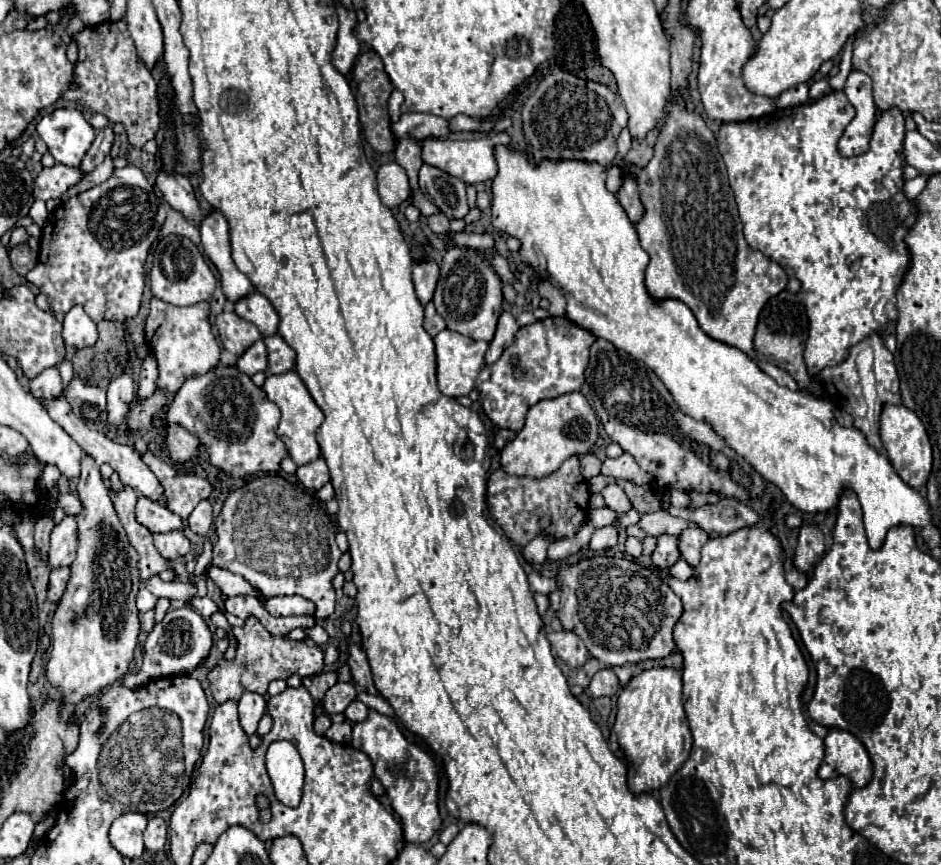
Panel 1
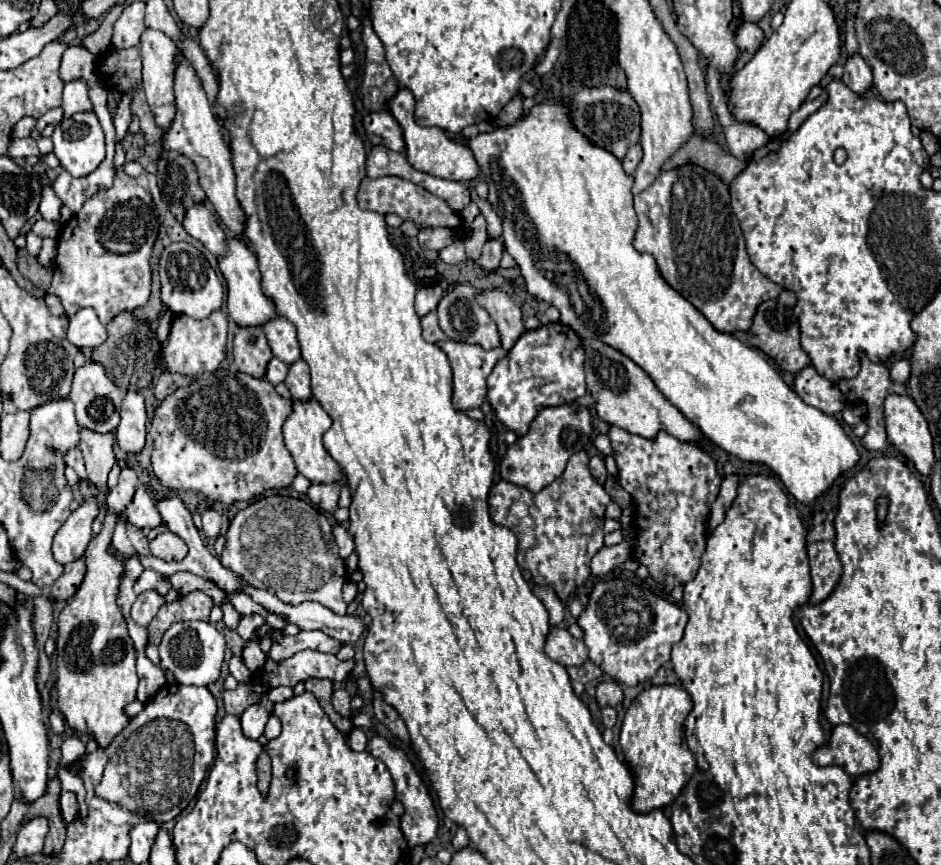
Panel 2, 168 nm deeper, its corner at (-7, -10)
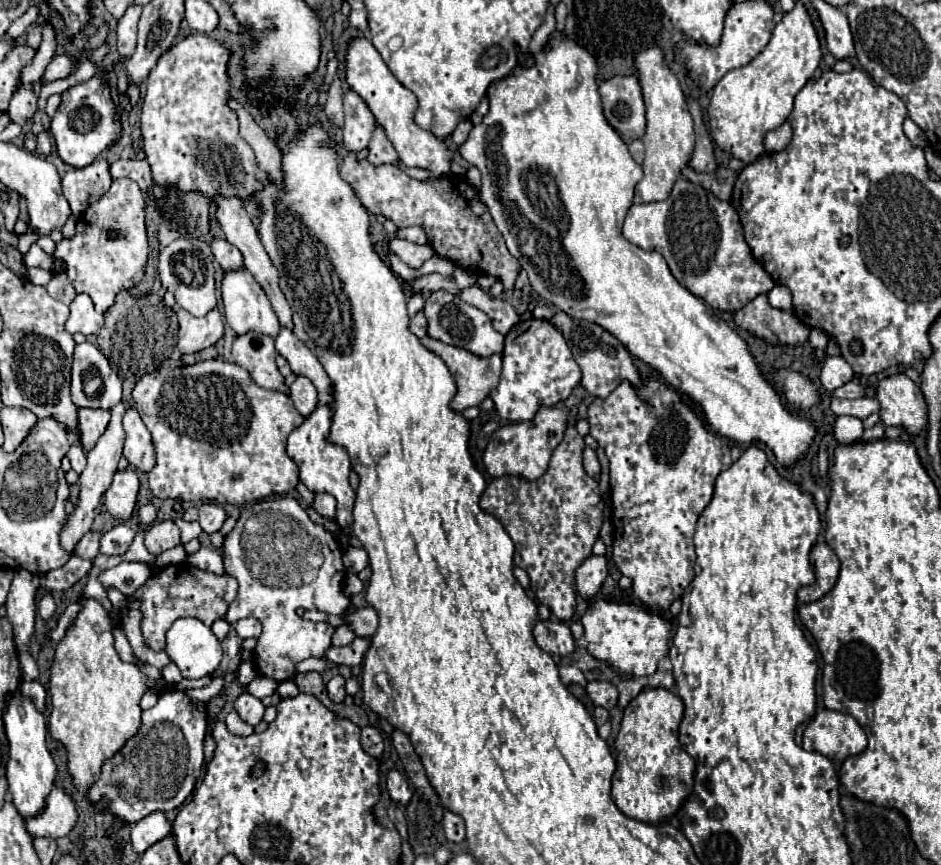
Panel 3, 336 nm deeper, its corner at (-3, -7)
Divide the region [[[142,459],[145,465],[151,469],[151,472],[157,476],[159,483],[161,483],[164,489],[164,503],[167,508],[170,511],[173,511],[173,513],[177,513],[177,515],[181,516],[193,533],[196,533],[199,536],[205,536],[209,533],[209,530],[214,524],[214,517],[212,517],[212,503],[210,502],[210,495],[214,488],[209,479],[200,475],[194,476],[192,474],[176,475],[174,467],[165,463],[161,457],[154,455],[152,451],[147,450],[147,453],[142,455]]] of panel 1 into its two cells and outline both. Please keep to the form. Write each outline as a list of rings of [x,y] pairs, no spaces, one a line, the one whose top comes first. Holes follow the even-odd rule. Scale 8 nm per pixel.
[[[147,450],[147,453],[142,455],[142,459],[161,483],[167,508],[184,520],[189,518],[200,501],[210,500],[214,488],[206,477],[192,474],[176,475],[174,467],[165,463],[152,451]]]
[[[210,500],[200,501],[197,507],[193,509],[191,515],[189,515],[189,518],[185,520],[189,529],[199,536],[205,536],[209,533],[209,530],[214,524],[211,504]]]

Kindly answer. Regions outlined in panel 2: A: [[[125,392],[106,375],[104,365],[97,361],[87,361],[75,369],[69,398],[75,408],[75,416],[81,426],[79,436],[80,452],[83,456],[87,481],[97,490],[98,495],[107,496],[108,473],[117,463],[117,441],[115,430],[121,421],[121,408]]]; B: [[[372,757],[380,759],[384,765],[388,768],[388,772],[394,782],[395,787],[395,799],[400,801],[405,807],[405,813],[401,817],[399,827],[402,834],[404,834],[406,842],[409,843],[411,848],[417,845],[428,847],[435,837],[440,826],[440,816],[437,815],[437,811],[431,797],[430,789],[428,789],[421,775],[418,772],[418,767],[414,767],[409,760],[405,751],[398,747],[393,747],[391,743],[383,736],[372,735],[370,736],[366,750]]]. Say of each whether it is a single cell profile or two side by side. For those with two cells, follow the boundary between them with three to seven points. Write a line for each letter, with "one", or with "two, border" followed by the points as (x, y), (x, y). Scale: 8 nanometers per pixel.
A: two, border (81, 427), (90, 428), (97, 432), (114, 430)
B: one

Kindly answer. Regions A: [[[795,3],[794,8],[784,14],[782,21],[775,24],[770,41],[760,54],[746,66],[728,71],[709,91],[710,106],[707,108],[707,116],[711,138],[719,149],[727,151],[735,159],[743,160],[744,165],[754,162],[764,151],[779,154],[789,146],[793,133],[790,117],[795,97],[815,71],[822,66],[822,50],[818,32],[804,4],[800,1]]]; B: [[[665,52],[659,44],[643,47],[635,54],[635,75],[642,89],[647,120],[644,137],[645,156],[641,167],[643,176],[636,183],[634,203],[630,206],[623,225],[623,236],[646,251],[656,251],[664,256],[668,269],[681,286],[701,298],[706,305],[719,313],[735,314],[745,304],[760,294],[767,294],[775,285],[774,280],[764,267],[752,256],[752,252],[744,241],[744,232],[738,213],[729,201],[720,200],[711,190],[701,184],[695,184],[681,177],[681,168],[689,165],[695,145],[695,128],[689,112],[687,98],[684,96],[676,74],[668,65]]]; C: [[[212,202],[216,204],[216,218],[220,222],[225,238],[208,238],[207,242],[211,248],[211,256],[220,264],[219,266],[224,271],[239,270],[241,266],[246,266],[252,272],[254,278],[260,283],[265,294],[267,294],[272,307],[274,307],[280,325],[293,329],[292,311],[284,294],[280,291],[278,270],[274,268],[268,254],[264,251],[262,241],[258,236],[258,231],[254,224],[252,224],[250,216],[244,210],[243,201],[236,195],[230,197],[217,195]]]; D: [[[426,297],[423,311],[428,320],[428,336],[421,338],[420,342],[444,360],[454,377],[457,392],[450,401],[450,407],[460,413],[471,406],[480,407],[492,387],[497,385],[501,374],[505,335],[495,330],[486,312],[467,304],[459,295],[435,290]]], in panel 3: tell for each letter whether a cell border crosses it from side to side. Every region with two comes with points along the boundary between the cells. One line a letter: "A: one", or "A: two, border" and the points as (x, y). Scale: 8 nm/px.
A: two, border (789, 119), (787, 118), (780, 125), (770, 129), (763, 136), (762, 142), (765, 150)
B: two, border (680, 176), (673, 183), (669, 194), (664, 199), (634, 202)
C: two, border (224, 239), (229, 241), (241, 253), (243, 265)
D: two, border (428, 336), (430, 335), (435, 339), (463, 347), (482, 356), (500, 353)

